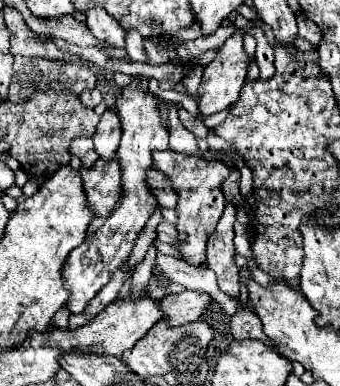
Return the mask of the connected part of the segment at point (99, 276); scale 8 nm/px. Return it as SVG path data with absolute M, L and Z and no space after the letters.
M133 80L121 90L119 100L115 102L117 116L121 120L121 144L119 144L119 166L121 166L121 198L117 200L113 212L107 218L95 218L91 220L87 228L87 238L79 248L75 248L65 264L63 264L63 280L65 288L71 292L69 300L65 302L65 308L71 314L79 314L85 310L89 300L111 280L115 270L127 260L131 254L137 236L145 228L149 216L157 208L155 196L147 192L147 180L145 174L151 168L151 150L165 150L169 144L169 132L161 124L161 114L159 114L159 100L155 94L143 90L139 86L139 80Z

